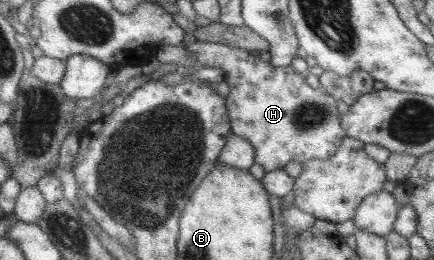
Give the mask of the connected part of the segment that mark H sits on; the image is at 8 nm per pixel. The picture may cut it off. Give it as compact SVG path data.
M197 40L185 49L194 52L198 65L202 64L202 67L206 68L220 68L224 71L224 79L231 88L226 100L231 131L252 144L255 162L262 165L265 173L284 169L290 161L300 161L303 164L312 159L326 161L338 151L340 144L347 136L338 113L338 100L328 95L323 88L314 89L308 85L305 73L296 72L292 66L274 67L270 62L251 55L248 50L211 41Z

